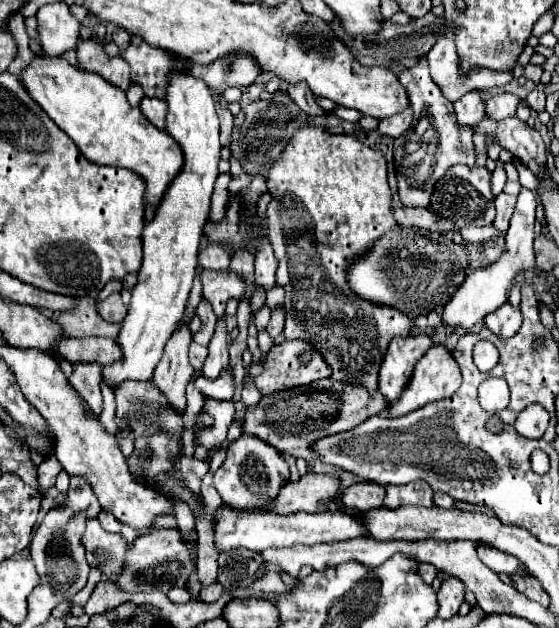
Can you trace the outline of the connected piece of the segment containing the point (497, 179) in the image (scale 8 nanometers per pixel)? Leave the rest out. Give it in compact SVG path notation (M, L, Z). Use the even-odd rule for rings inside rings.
M498 166L498 168L494 170L494 174L492 174L492 194L498 196L498 194L502 192L504 184L506 184L506 172L504 172L504 168Z

